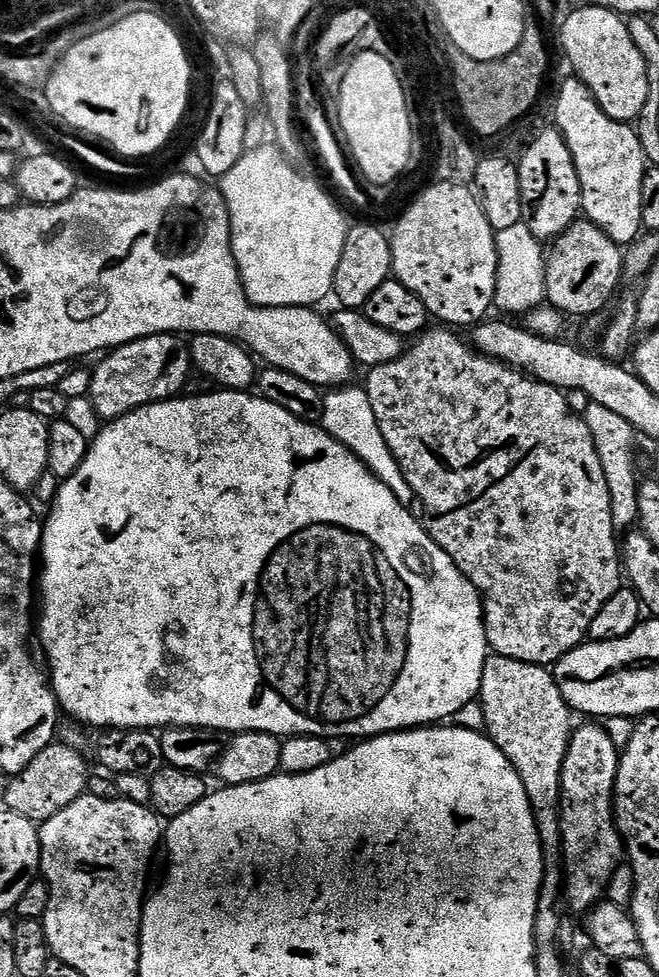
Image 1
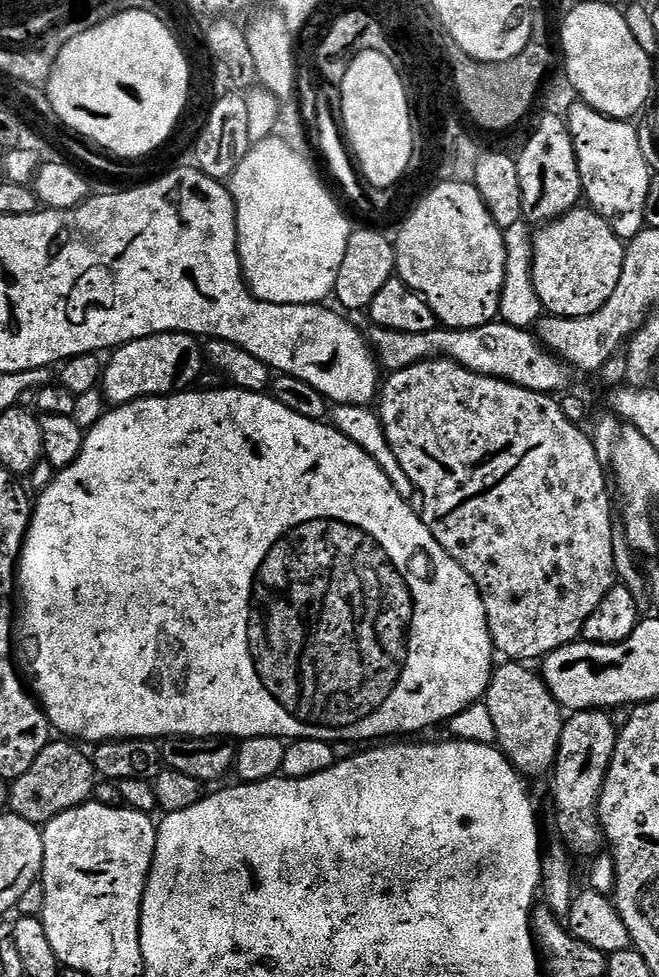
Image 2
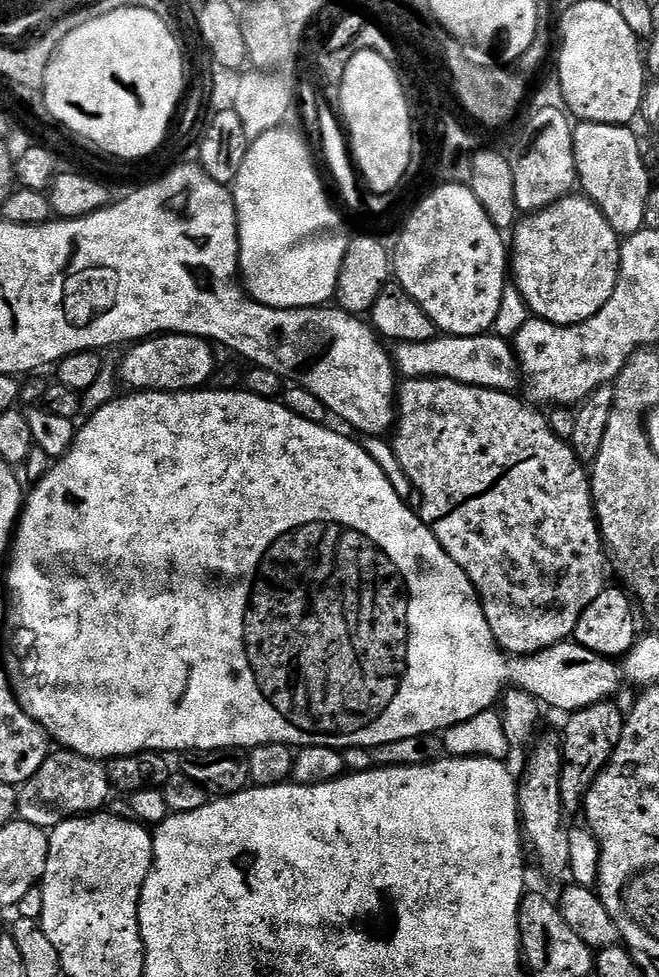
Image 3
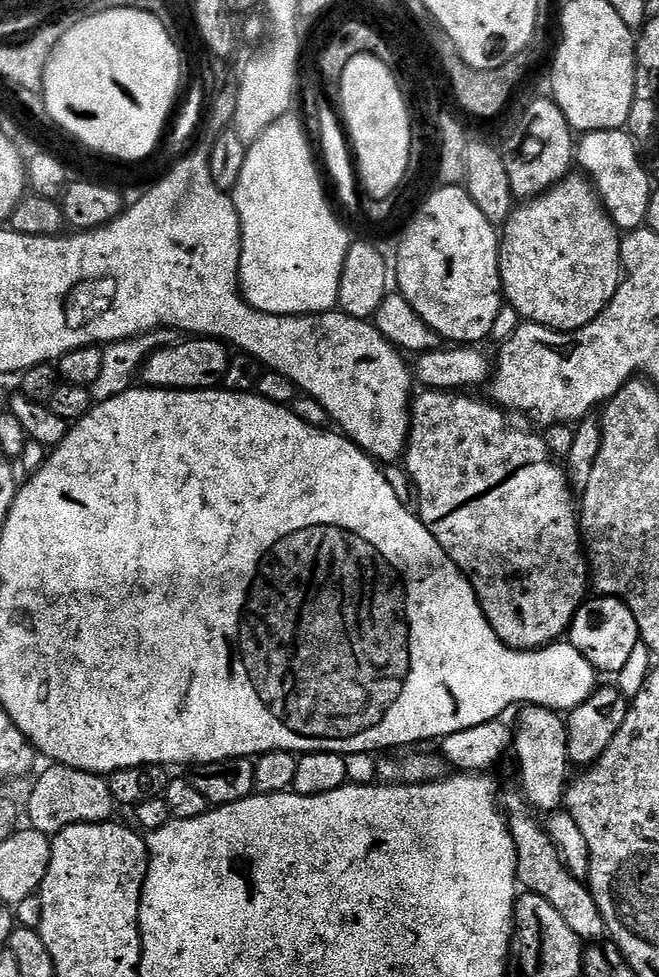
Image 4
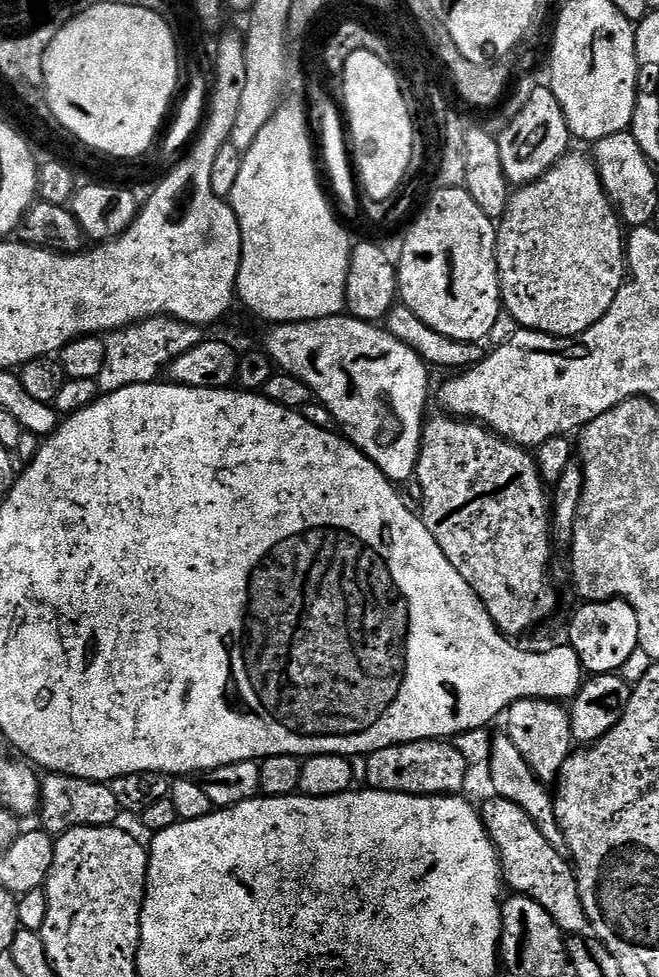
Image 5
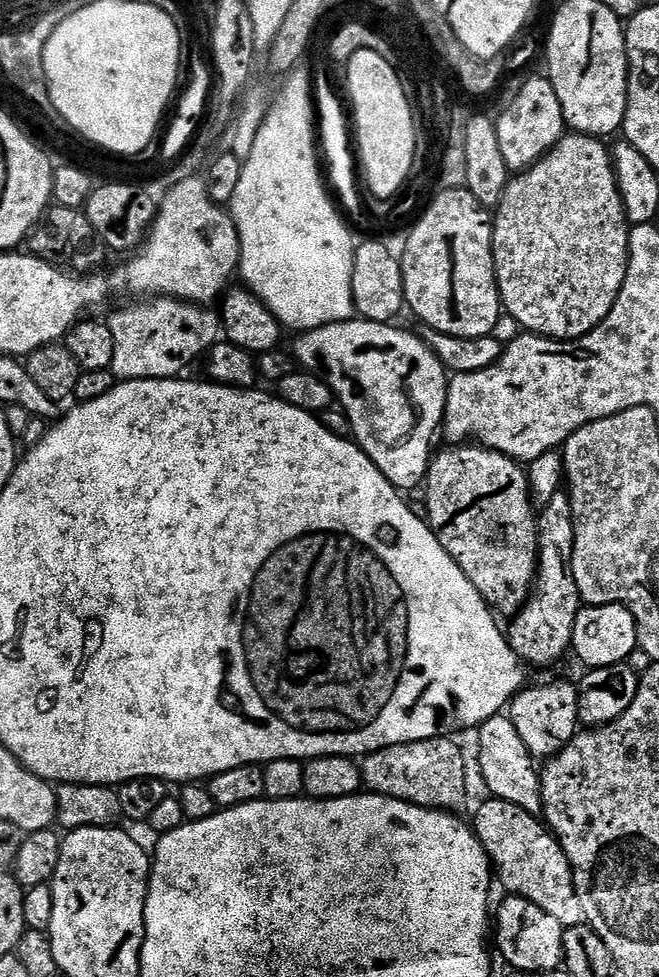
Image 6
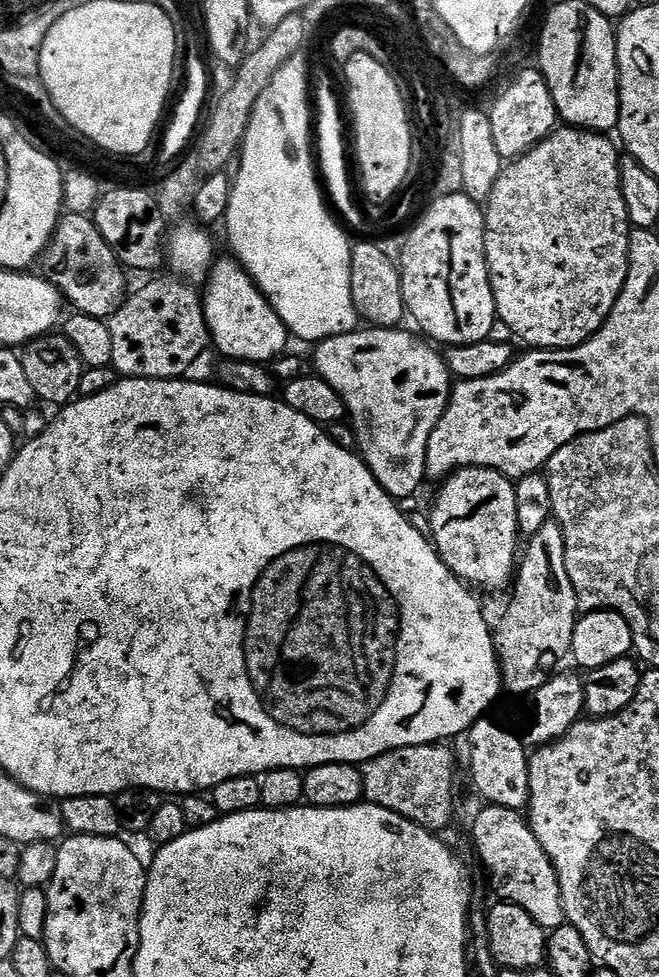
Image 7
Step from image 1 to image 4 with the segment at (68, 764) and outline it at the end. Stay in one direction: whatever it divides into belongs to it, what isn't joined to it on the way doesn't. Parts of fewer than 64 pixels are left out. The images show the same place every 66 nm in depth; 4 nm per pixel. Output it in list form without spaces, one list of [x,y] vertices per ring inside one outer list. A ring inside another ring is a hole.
[[[53,763],[36,780],[26,804],[26,820],[31,827],[45,836],[55,837],[66,826],[75,824],[103,824],[113,819],[112,811],[118,808],[110,794],[107,779],[101,773],[71,768],[66,764]]]

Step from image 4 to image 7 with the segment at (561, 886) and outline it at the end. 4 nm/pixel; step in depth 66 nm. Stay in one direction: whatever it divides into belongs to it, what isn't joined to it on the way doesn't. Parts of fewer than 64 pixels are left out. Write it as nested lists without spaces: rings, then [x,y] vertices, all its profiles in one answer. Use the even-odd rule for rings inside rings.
[[[491,803],[484,806],[472,824],[472,840],[501,901],[522,906],[522,910],[526,910],[526,914],[545,930],[566,923],[558,874],[546,850],[542,850],[542,842],[534,838],[532,827],[519,811]]]

